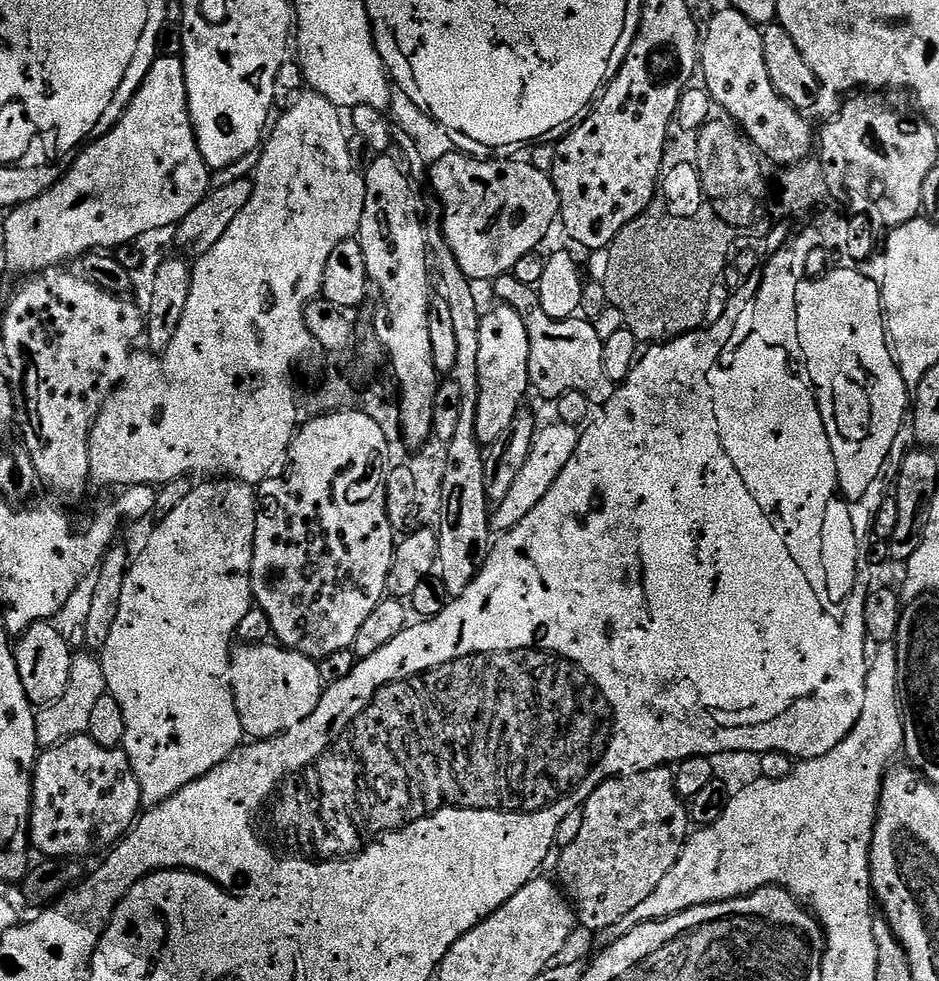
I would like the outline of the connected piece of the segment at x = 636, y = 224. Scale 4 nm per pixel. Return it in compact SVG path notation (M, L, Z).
M646 209L641 216L635 216L625 228L621 228L620 232L612 243L606 249L608 255L608 265L604 268L604 276L602 276L602 283L605 288L605 298L607 303L613 308L616 307L620 311L623 327L628 328L635 334L637 341L644 342L667 342L675 340L677 336L683 336L685 332L694 331L705 323L704 315L708 312L708 298L712 294L712 286L716 279L724 272L724 267L728 264L728 251L731 253L734 248L734 229L726 222L722 222L722 218L712 220L710 224L698 224L698 230L676 230L678 226L674 222L670 224L656 224L656 210L651 212Z

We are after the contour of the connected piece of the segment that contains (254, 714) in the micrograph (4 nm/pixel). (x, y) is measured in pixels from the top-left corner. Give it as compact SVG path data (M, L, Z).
M244 642L231 653L230 667L226 676L236 686L239 693L239 703L236 712L244 715L244 731L252 738L269 738L280 734L281 730L288 728L290 714L300 716L312 708L316 700L317 683L313 663L309 657L303 656L301 652L293 652L276 642Z

